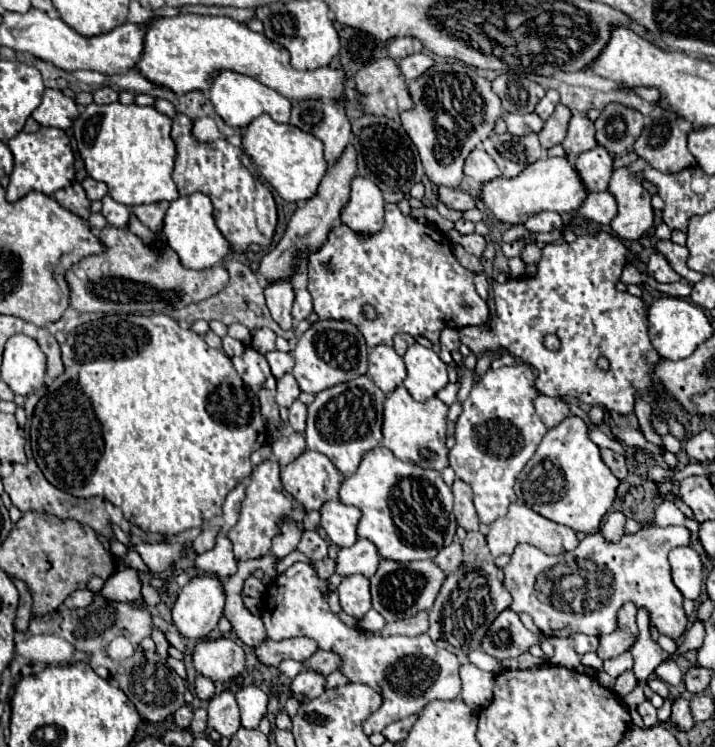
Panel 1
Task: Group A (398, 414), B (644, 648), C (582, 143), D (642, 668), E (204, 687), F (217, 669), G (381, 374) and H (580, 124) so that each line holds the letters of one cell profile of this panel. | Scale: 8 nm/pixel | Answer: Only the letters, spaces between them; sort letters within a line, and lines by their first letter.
A
B D
C H
E
F
G

